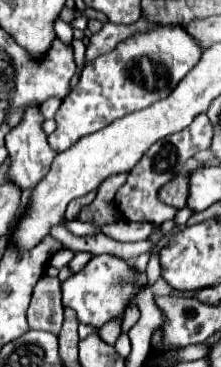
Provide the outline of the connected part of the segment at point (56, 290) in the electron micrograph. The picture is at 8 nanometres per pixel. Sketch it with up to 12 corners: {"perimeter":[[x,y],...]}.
{"perimeter":[[59,278],[35,284],[27,322],[59,334],[63,324]]}

